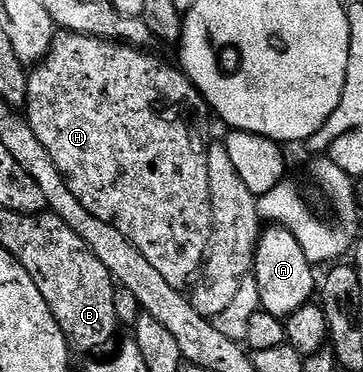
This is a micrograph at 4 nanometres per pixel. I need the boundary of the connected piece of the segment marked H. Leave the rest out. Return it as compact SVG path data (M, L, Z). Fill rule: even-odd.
M67 31L57 32L52 38L52 45L48 48L48 54L44 56L44 60L28 74L26 116L30 127L34 127L34 135L38 135L42 147L50 151L50 159L54 159L58 171L62 171L78 203L82 203L82 207L86 207L90 215L98 215L102 223L110 223L118 227L118 231L122 231L122 235L126 235L126 239L130 239L130 243L134 243L134 247L138 247L138 251L142 251L142 255L146 255L150 264L166 278L166 283L170 283L170 287L184 291L197 280L208 256L208 246L212 244L212 200L210 199L210 167L208 166L210 110L207 101L196 90L191 78L179 68L171 69L166 62L159 61L158 58L151 57L150 54L144 52L148 51L118 41L104 41L100 37L87 37Z

